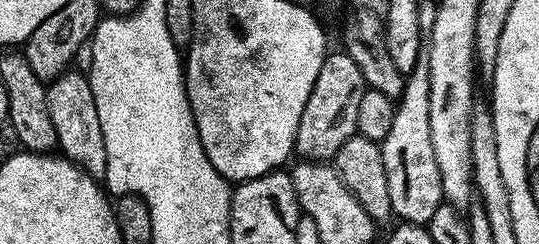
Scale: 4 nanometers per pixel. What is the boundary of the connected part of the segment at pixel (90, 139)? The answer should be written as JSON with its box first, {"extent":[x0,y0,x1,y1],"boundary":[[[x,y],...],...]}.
{"extent":[46,70,106,178],"boundary":[[[69,70],[64,72],[61,76],[56,77],[55,80],[51,81],[47,85],[48,93],[46,94],[46,102],[50,106],[50,118],[54,122],[54,134],[56,135],[56,142],[59,151],[63,153],[65,157],[71,163],[77,164],[80,167],[81,172],[87,172],[89,177],[92,178],[103,178],[106,174],[106,138],[102,136],[102,122],[98,122],[98,106],[94,106],[94,90],[90,90],[90,82],[88,81],[87,75],[83,71],[75,72],[75,70]]]}

